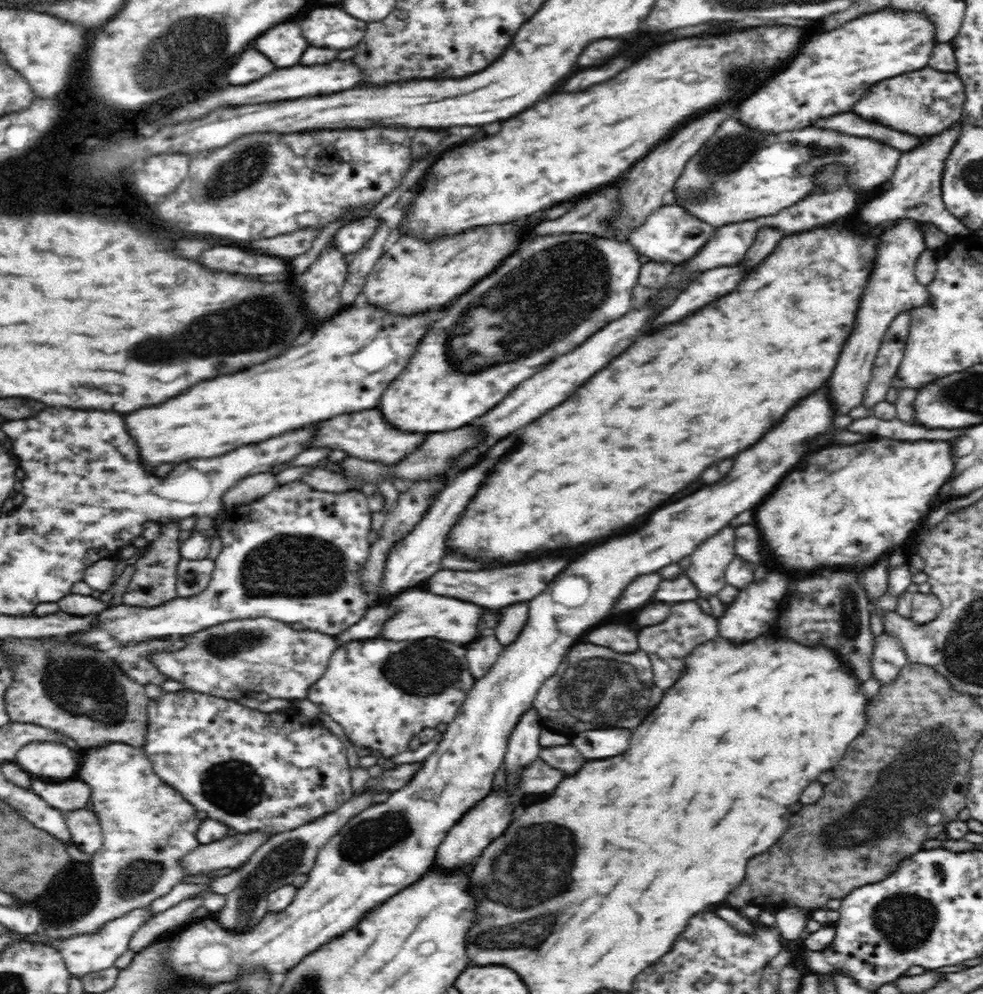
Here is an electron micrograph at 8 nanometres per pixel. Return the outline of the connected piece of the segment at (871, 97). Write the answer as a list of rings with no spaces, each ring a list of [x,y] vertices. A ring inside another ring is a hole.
[[[928,66],[879,80],[850,110],[870,123],[882,124],[891,130],[922,138],[940,134],[958,121],[965,102],[964,83],[956,73],[940,72]]]

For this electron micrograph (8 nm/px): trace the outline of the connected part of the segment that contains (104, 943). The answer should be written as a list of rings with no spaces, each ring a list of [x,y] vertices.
[[[150,907],[136,908],[124,916],[116,918],[104,924],[98,934],[78,934],[78,940],[70,940],[66,948],[62,948],[62,958],[74,978],[84,978],[90,972],[100,972],[106,968],[112,968],[114,962],[128,950],[128,942],[134,933],[144,924],[152,920],[154,914],[150,912]]]

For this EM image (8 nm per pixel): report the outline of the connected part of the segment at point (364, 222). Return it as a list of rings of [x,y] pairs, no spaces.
[[[364,216],[342,226],[328,242],[328,247],[338,246],[344,254],[355,253],[374,236],[379,228],[377,216]]]

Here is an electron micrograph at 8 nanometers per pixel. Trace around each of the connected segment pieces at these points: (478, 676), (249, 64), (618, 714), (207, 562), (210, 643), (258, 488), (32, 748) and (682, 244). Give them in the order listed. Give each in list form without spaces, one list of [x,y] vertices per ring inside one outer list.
[[[495,635],[480,638],[484,640],[477,640],[476,644],[472,642],[472,646],[468,646],[469,650],[466,652],[468,671],[475,682],[480,681],[487,674],[503,650]]]
[[[246,50],[240,54],[238,62],[228,70],[228,82],[234,86],[244,86],[254,80],[260,80],[262,76],[274,72],[274,64],[266,60],[258,50]]]
[[[582,640],[559,665],[533,703],[542,728],[555,734],[571,738],[594,728],[636,728],[664,698],[664,690],[654,684],[653,666],[645,650],[620,654]]]
[[[208,557],[200,560],[184,559],[177,566],[177,596],[189,597],[203,591],[210,582],[215,561]]]
[[[265,616],[246,617],[210,625],[190,633],[190,636],[186,634],[183,640],[188,644],[180,650],[156,652],[150,656],[150,662],[158,669],[158,673],[184,684],[190,691],[235,701],[257,693],[268,694],[272,698],[286,698],[294,703],[307,698],[310,685],[326,672],[332,654],[339,648],[333,636],[306,628],[298,632],[290,628],[288,622]]]
[[[272,472],[255,474],[236,482],[236,486],[232,486],[220,499],[222,499],[226,509],[238,505],[247,505],[272,492],[278,485],[275,474]]]
[[[30,742],[17,752],[16,762],[31,777],[47,781],[52,778],[54,782],[76,778],[80,764],[64,743]]]
[[[665,204],[658,212],[654,212],[654,216],[646,218],[646,224],[642,224],[642,228],[634,232],[634,236],[630,236],[630,244],[640,254],[641,259],[642,256],[648,256],[655,263],[668,260],[672,264],[682,264],[690,260],[710,240],[716,230],[706,228],[706,224],[702,224],[700,220],[694,220],[688,214],[689,212],[683,210],[678,204]]]

